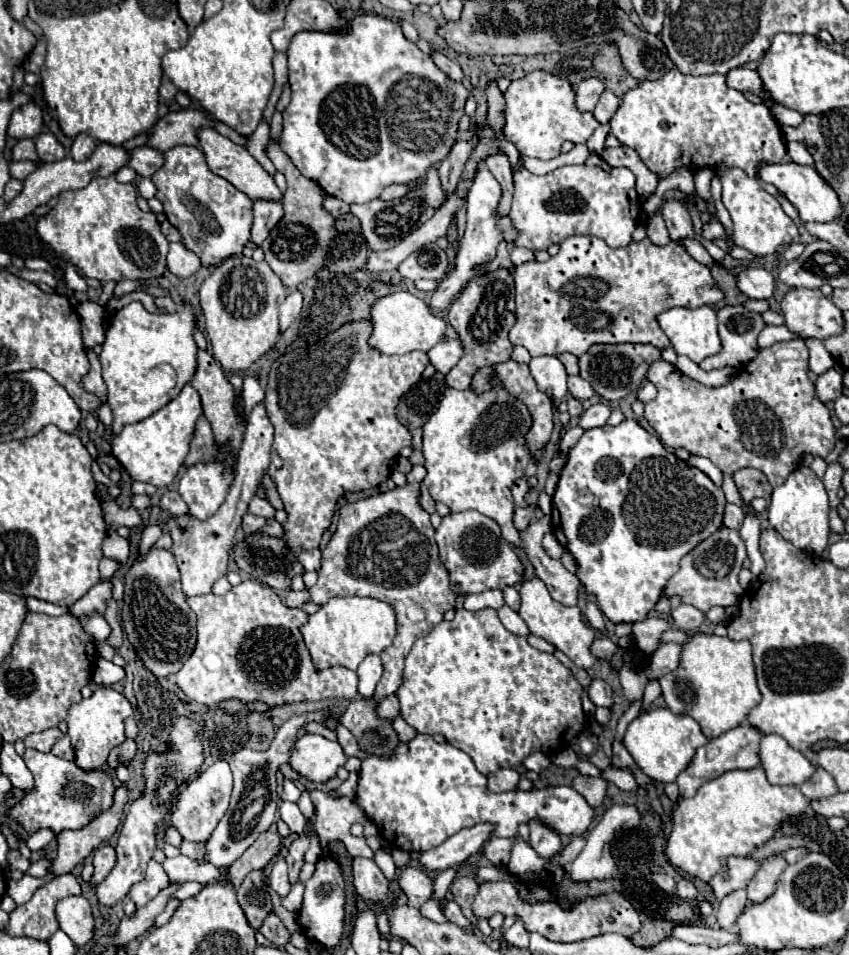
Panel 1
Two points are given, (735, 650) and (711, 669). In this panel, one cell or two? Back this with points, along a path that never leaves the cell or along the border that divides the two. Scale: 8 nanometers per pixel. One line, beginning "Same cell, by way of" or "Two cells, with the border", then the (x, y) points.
Same cell, by way of (730, 668)

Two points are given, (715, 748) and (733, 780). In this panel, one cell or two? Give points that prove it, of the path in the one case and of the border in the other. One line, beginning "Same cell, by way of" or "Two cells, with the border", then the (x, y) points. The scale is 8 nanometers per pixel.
Two cells, with the border (679, 798), (693, 797), (704, 783), (716, 779), (722, 773), (734, 769), (746, 770), (761, 766)

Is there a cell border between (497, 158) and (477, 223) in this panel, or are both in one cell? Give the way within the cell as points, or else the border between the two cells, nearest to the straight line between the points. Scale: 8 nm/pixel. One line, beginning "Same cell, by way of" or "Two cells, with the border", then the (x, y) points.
Two cells, with the border (483, 164), (490, 169), (502, 190), (497, 214), (500, 217), (509, 216)

